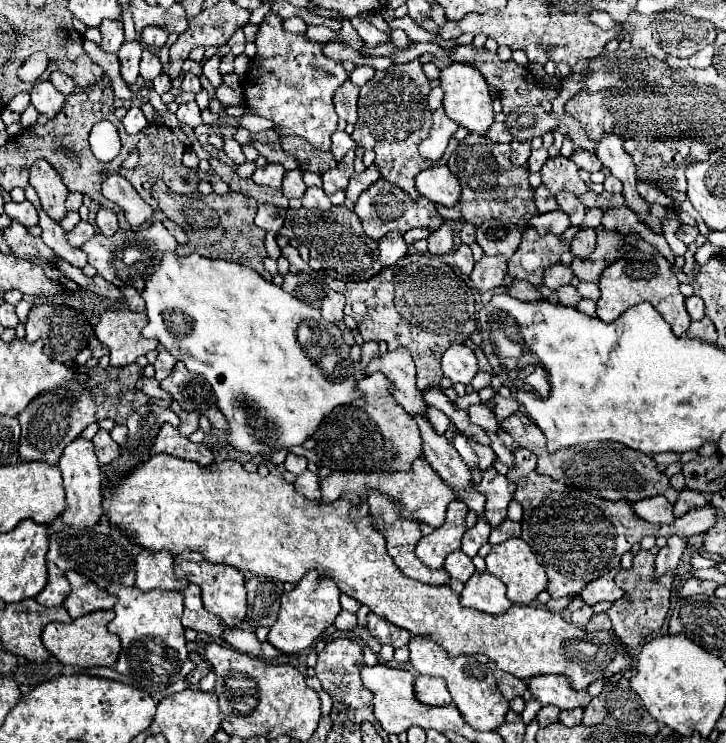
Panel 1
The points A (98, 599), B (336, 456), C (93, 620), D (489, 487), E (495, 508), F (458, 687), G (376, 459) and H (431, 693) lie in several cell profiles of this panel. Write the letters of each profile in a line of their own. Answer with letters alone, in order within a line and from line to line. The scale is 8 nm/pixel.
A
B G
C
D E
F
H

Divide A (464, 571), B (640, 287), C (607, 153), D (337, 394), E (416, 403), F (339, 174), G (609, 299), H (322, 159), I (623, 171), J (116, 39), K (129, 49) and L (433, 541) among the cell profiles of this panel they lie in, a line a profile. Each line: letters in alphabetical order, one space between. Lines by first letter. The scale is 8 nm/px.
A
B G
C I
D
E
F
H
J
K
L

